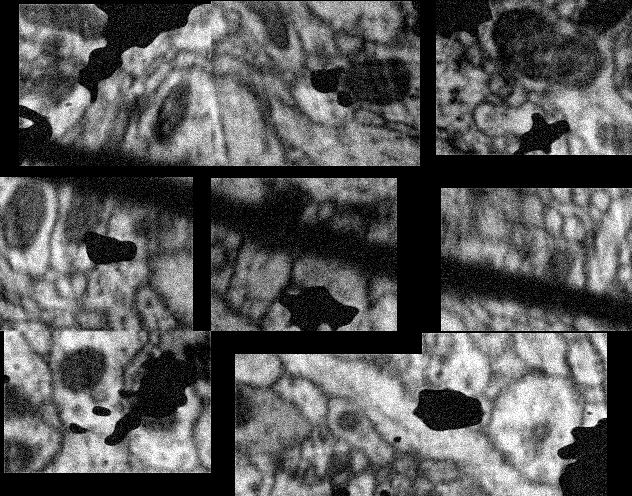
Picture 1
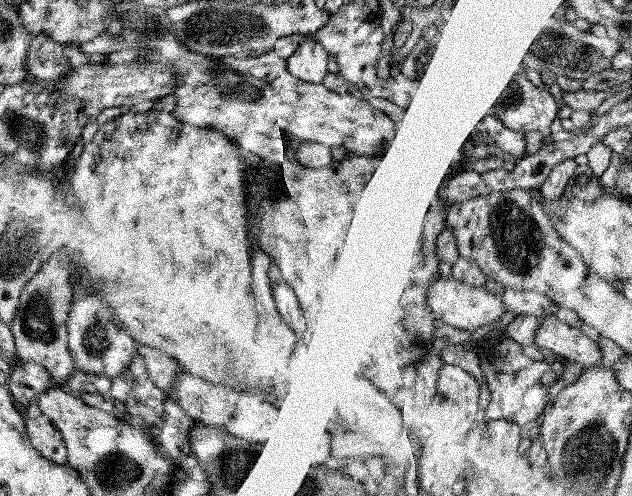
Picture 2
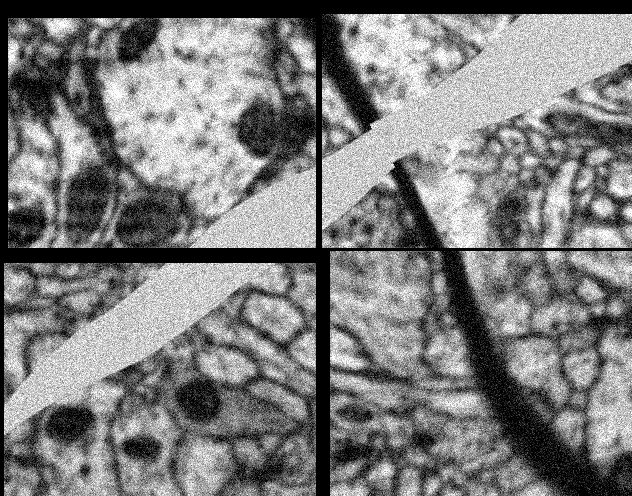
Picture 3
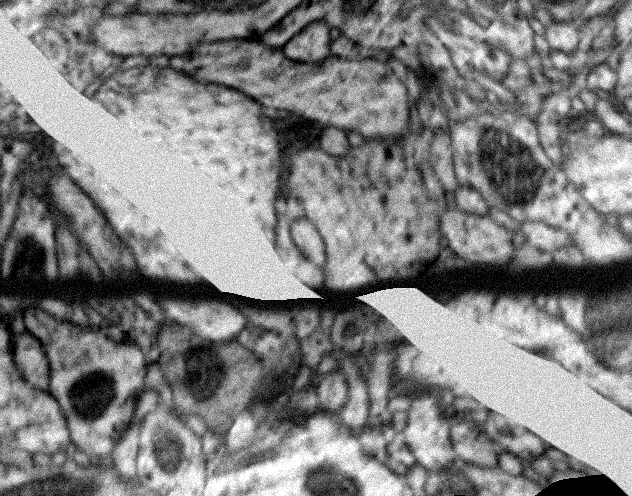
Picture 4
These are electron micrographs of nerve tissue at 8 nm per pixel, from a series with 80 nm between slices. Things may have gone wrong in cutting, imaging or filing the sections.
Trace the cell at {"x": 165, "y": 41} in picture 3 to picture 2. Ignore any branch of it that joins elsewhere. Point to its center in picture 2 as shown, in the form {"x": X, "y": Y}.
{"x": 169, "y": 192}

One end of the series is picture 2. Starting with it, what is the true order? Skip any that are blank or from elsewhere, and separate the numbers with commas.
2, 4, 1, 3

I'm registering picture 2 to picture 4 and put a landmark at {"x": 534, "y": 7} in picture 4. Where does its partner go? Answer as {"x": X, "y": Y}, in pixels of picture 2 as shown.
{"x": 562, "y": 84}

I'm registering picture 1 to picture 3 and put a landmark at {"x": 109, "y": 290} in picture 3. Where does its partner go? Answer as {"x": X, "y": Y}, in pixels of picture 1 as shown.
{"x": 124, "y": 312}

